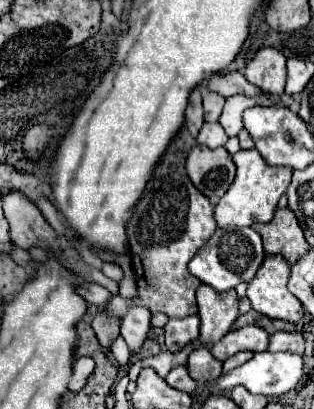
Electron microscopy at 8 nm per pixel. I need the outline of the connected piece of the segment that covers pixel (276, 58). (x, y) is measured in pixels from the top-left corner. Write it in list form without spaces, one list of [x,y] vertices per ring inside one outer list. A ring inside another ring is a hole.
[[[264,47],[246,63],[244,75],[268,95],[282,95],[286,83],[286,57],[274,47]]]

